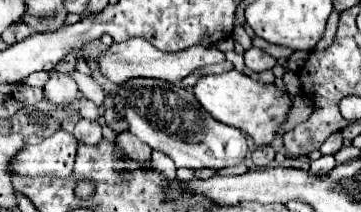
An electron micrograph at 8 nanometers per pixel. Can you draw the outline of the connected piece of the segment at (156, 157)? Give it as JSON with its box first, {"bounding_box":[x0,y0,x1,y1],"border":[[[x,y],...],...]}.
{"bounding_box":[151,151,175,179],"border":[[[153,151],[151,169],[161,173],[165,179],[175,179],[175,165],[173,165],[173,161],[167,155],[159,153],[159,151]]]}

